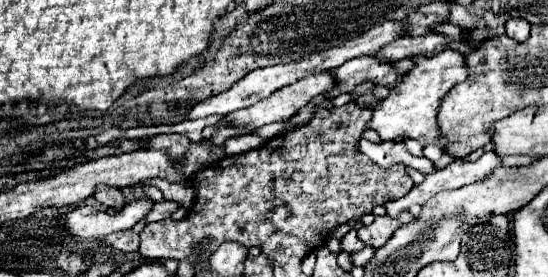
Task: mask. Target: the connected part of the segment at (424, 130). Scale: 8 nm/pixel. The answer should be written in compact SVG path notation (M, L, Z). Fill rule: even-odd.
M448 48L436 56L418 58L416 66L408 72L408 76L390 90L386 100L382 100L374 108L374 116L368 128L376 130L382 140L394 140L396 136L402 136L402 138L412 138L420 142L422 146L438 144L440 148L446 148L446 138L440 132L436 114L438 114L442 98L450 92L452 86L464 82L466 76L468 76L466 56L460 54L458 50Z

